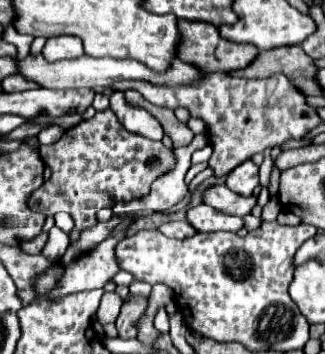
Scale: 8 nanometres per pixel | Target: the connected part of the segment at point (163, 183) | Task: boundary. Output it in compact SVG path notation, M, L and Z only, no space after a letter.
M209 131L201 137L195 137L191 145L175 149L177 155L177 165L175 171L159 177L153 185L149 195L133 199L133 201L117 201L117 205L113 207L115 215L123 215L123 213L135 213L135 211L167 211L173 205L177 205L185 195L187 195L187 185L185 185L185 173L191 167L191 153L197 151L203 145L209 145Z

